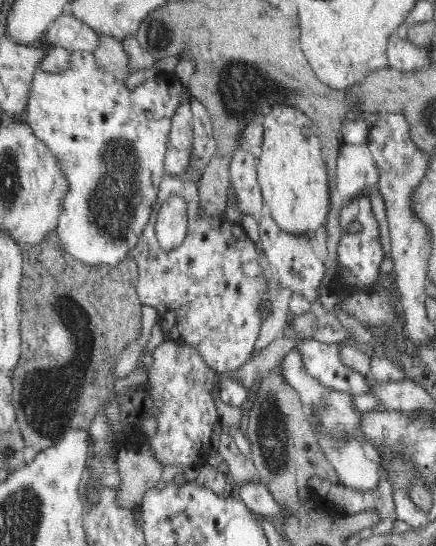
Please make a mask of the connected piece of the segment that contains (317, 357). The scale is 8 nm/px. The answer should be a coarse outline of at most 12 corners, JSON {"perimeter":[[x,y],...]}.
{"perimeter":[[300,341],[309,375],[352,396],[371,391],[343,364],[338,344]]}

